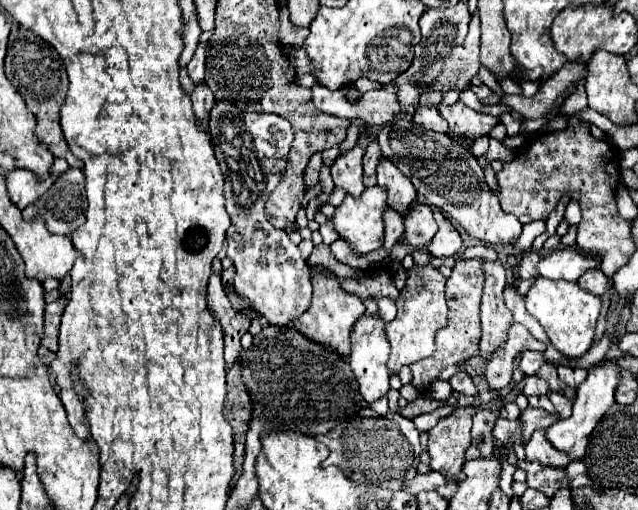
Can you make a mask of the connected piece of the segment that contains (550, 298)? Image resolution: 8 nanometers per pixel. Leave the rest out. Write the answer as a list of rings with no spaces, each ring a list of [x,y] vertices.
[[[536,278],[534,286],[526,294],[526,310],[542,324],[546,330],[550,344],[570,358],[580,358],[588,352],[588,348],[594,342],[594,330],[596,320],[600,316],[602,300],[586,290],[582,290],[576,282],[564,282],[564,280],[548,280],[548,278]]]

